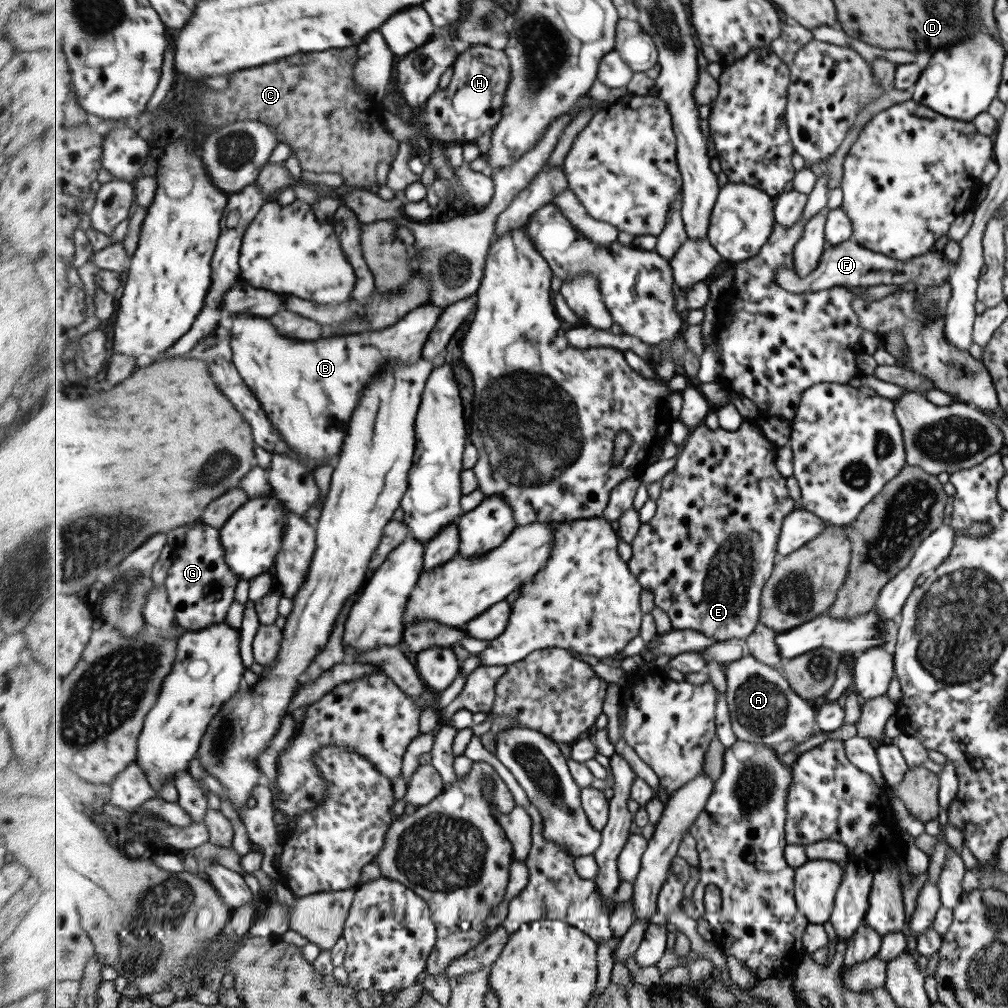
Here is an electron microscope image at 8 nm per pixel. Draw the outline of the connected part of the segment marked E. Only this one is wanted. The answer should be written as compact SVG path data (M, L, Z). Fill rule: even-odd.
M747 419L739 430L728 431L720 426L711 430L706 425L701 424L695 429L691 429L685 442L680 447L677 456L678 463L675 468L667 473L661 480L661 492L656 502L655 515L646 523L641 525L635 540L632 542L633 556L629 560L630 570L637 577L644 589L651 589L655 593L656 606L662 609L670 618L673 629L695 630L706 634L709 638L714 638L718 642L725 642L731 638L739 638L746 641L752 636L759 625L762 611L762 592L772 576L776 562L780 559L778 545L784 520L788 514L795 510L795 505L799 505L789 496L787 490L787 477L779 472L776 465L777 457L780 453L779 446L771 442L764 430L760 427L760 421Z

